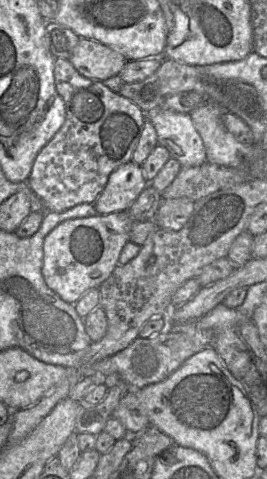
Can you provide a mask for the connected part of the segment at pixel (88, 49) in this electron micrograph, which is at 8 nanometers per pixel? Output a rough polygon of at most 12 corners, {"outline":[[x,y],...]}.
{"outline":[[80,38],[69,61],[82,76],[104,81],[127,59]]}

